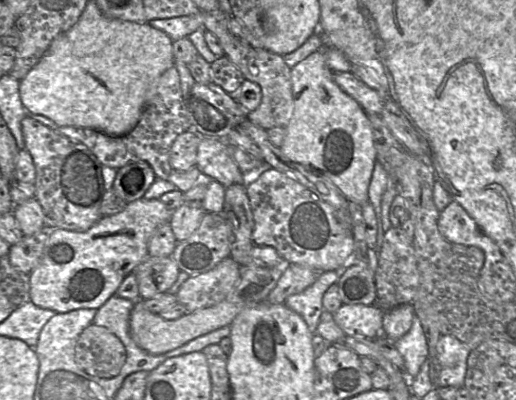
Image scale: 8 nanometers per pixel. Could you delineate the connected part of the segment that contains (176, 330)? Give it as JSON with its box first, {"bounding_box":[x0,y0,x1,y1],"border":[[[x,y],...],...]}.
{"bounding_box":[130,266,284,355],"border":[[[283,266],[270,268],[241,267],[240,280],[225,300],[215,306],[187,313],[176,320],[163,319],[159,314],[146,310],[141,301],[138,300],[134,303],[130,314],[131,337],[144,351],[153,355],[160,355],[181,347],[197,337],[224,326],[230,326],[244,309],[266,301],[267,296],[276,287],[284,271]]]}

